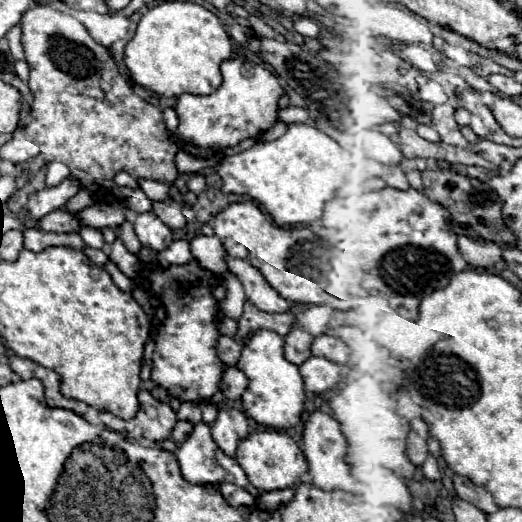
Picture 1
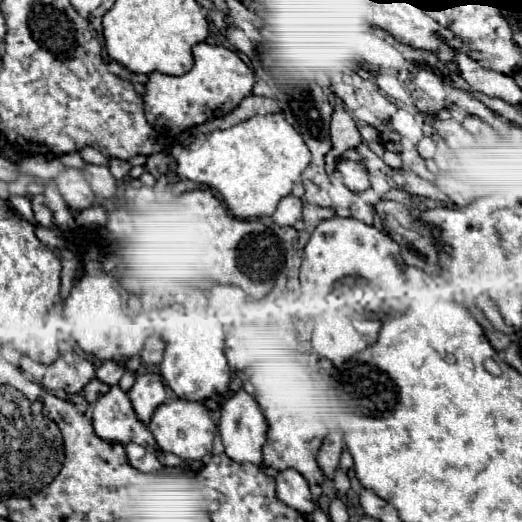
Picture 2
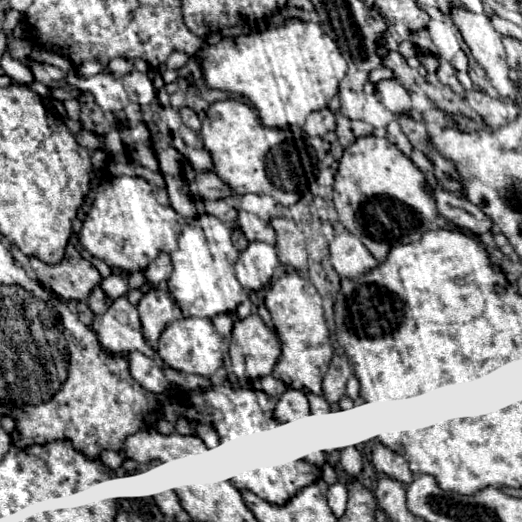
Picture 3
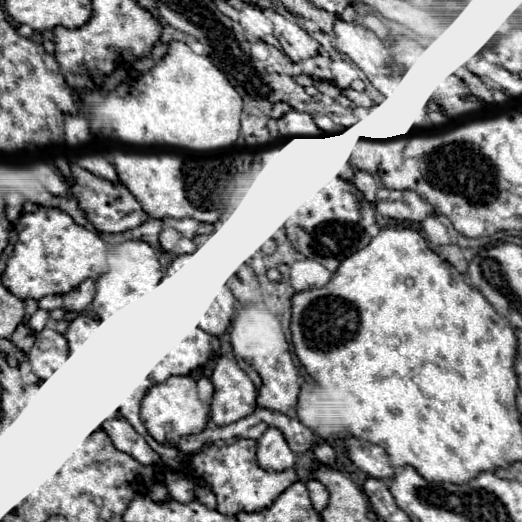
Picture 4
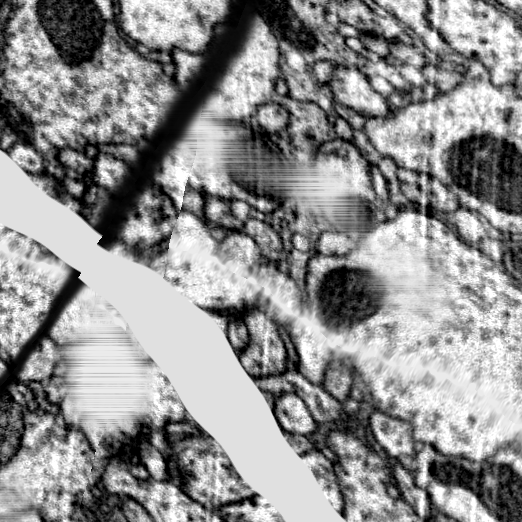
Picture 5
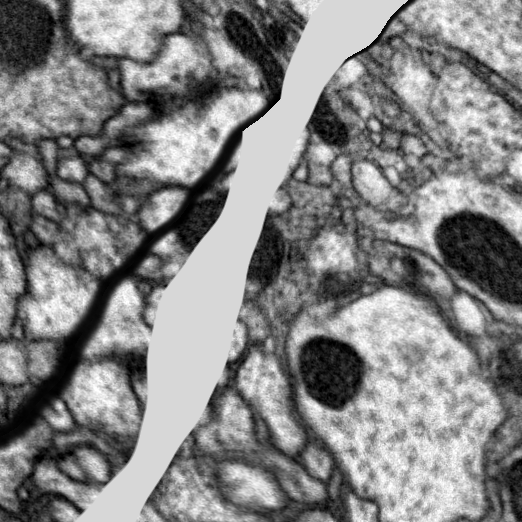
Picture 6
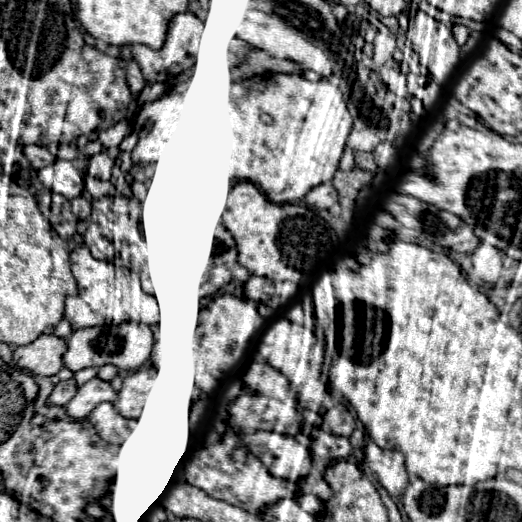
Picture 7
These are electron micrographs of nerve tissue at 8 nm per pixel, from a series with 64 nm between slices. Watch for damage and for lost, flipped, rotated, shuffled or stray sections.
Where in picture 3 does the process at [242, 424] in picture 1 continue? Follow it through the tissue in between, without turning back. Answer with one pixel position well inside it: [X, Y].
[156, 310]

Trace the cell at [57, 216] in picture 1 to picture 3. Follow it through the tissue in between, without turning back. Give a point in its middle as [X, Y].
[47, 74]

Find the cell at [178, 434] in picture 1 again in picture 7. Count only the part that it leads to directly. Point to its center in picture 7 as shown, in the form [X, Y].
[64, 391]

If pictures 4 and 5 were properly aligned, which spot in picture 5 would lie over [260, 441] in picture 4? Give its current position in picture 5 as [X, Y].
[285, 397]

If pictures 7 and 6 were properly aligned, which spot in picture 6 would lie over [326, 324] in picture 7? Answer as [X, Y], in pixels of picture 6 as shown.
[292, 358]

